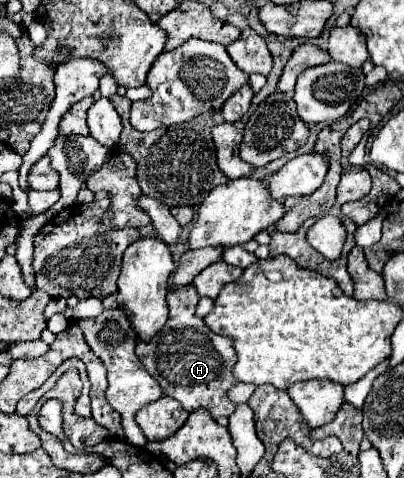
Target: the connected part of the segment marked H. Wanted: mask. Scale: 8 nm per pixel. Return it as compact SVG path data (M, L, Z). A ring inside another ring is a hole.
M193 285L171 289L167 293L169 319L165 327L151 339L137 343L137 357L143 361L151 377L161 385L163 395L173 397L185 411L207 409L213 419L231 417L235 403L229 399L229 389L239 381L233 377L233 365L237 361L235 341L225 335L213 333L203 319L195 315L199 295Z

